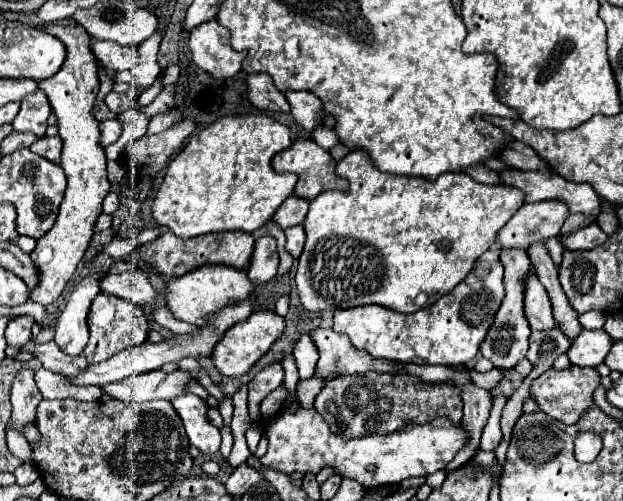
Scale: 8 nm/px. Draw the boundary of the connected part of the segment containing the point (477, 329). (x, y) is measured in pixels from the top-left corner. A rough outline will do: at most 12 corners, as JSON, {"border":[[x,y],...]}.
{"border":[[498,249],[410,315],[340,309],[334,331],[376,359],[470,363],[502,303]]}

